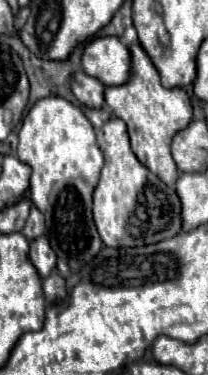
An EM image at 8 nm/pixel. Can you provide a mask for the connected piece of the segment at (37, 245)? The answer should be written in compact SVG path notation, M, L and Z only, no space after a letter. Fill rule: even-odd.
M39 236L35 240L29 242L31 246L31 252L29 252L29 258L33 262L33 266L37 268L37 272L41 274L41 278L49 276L49 272L55 268L55 252L51 250L51 246L47 244L47 238L45 236Z

